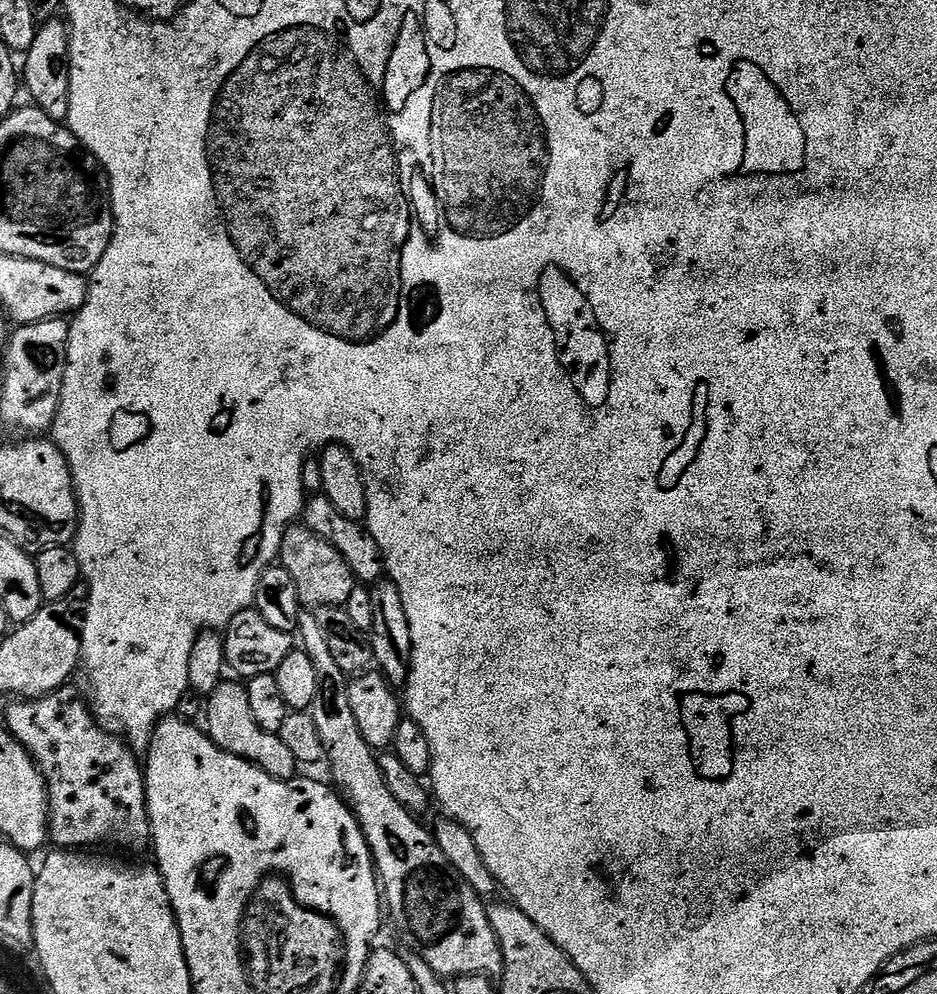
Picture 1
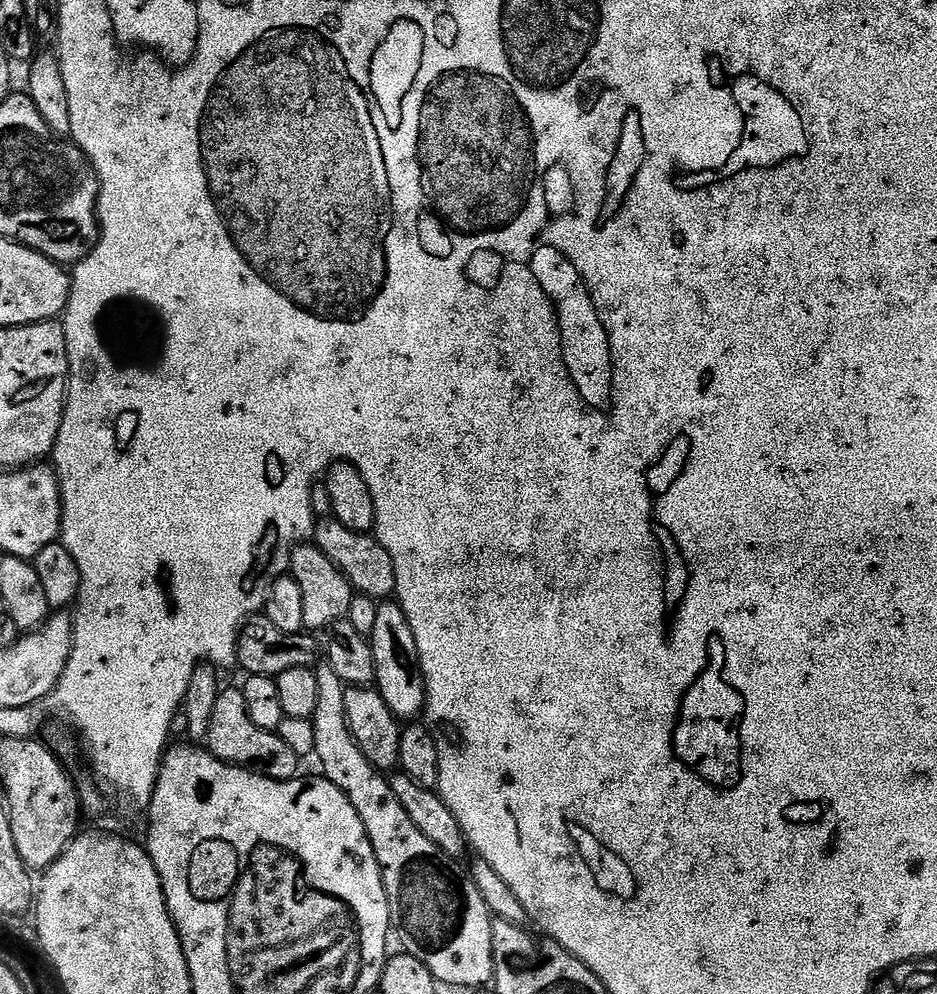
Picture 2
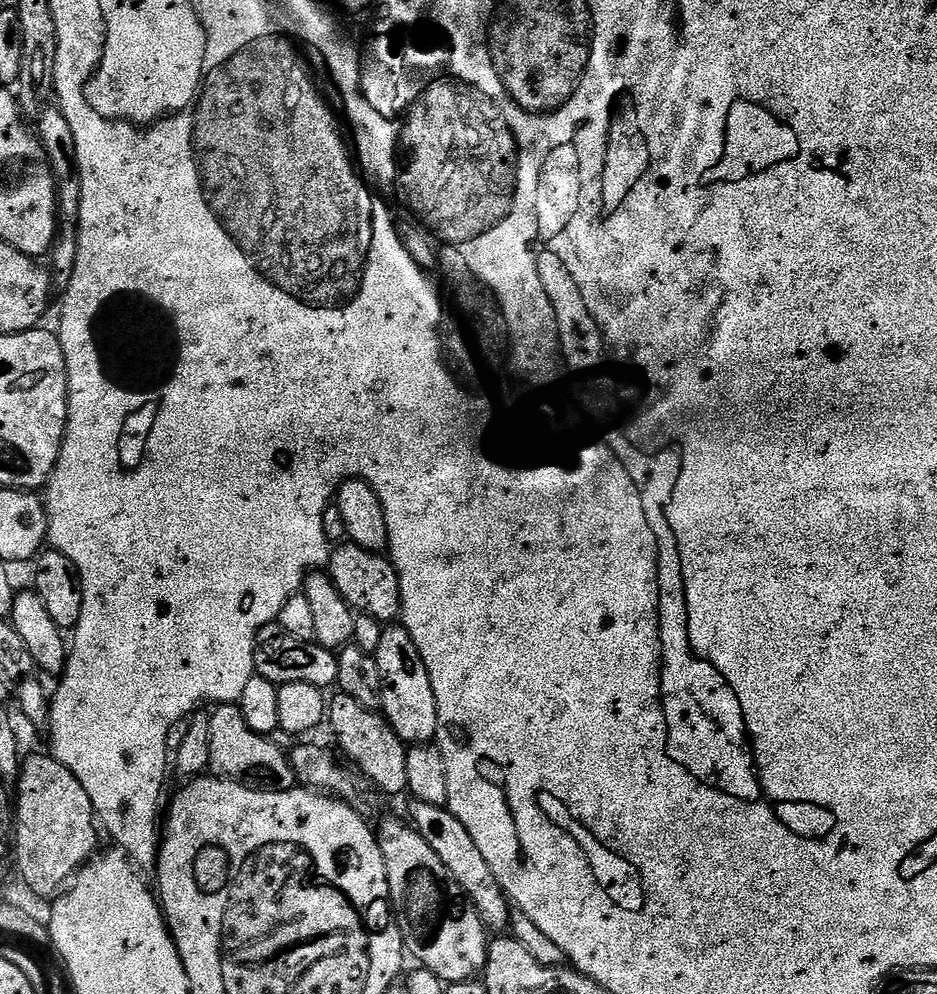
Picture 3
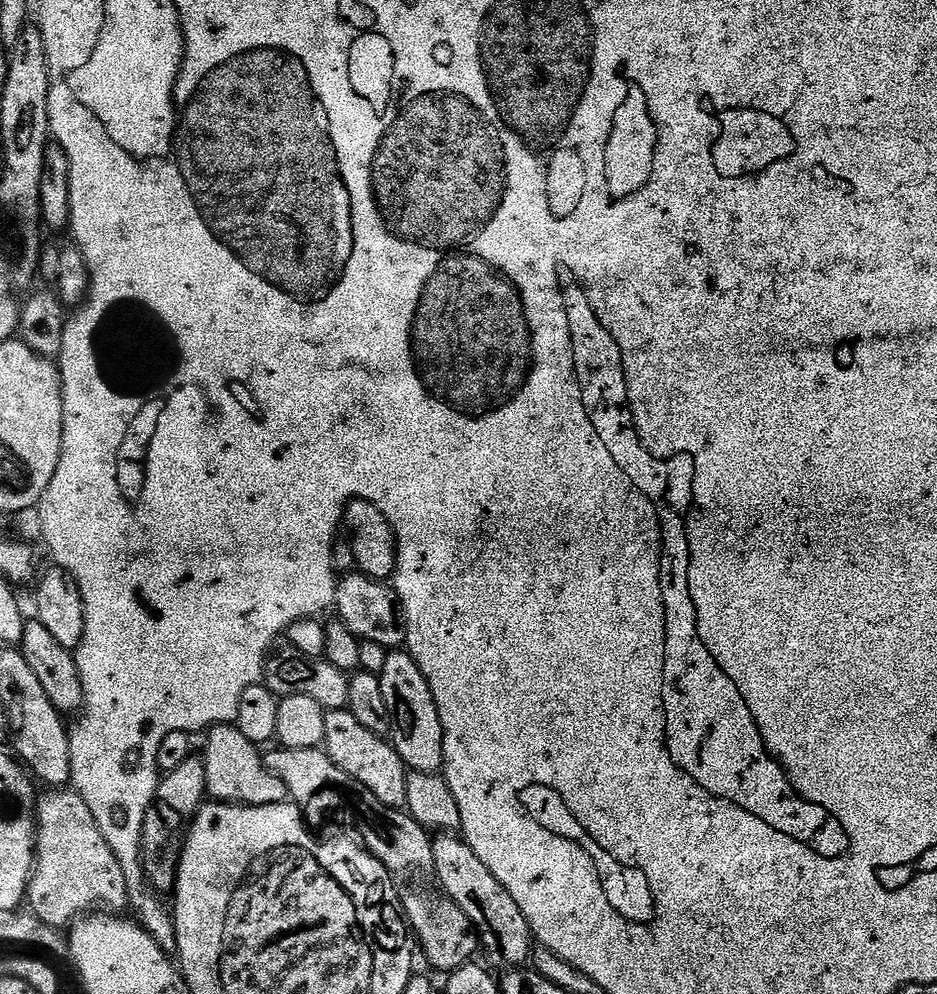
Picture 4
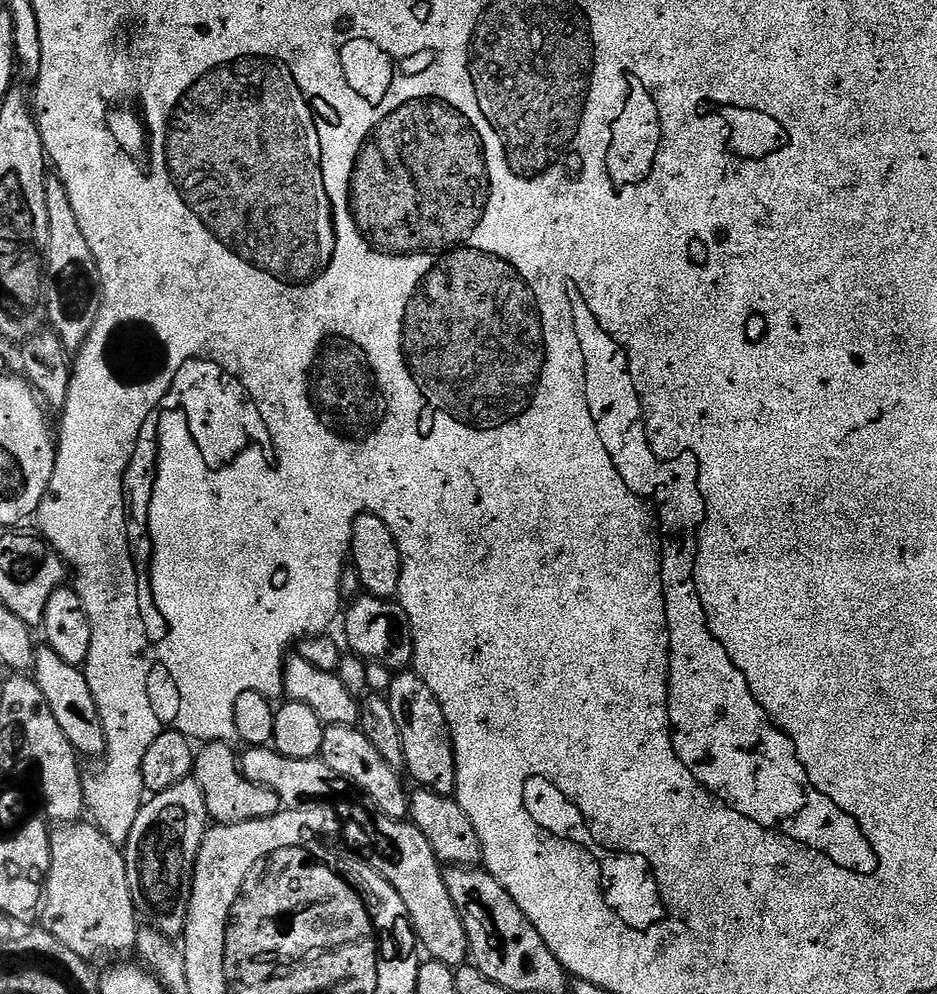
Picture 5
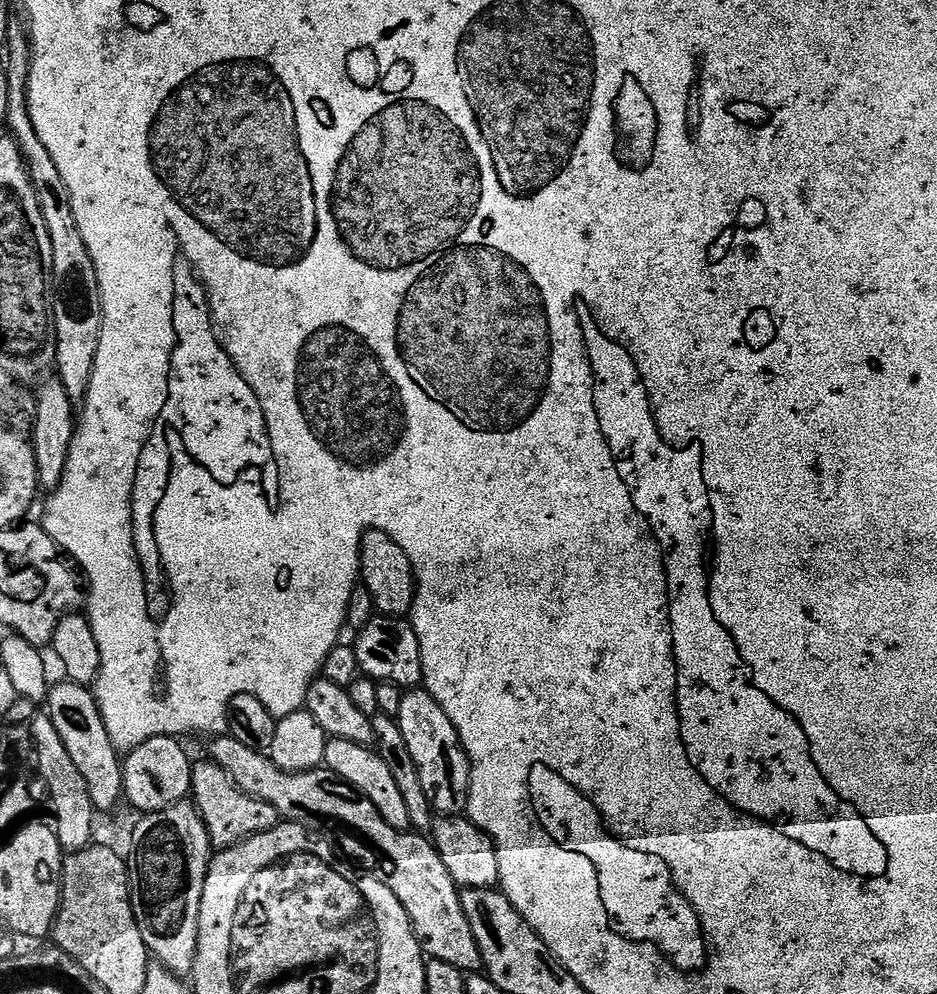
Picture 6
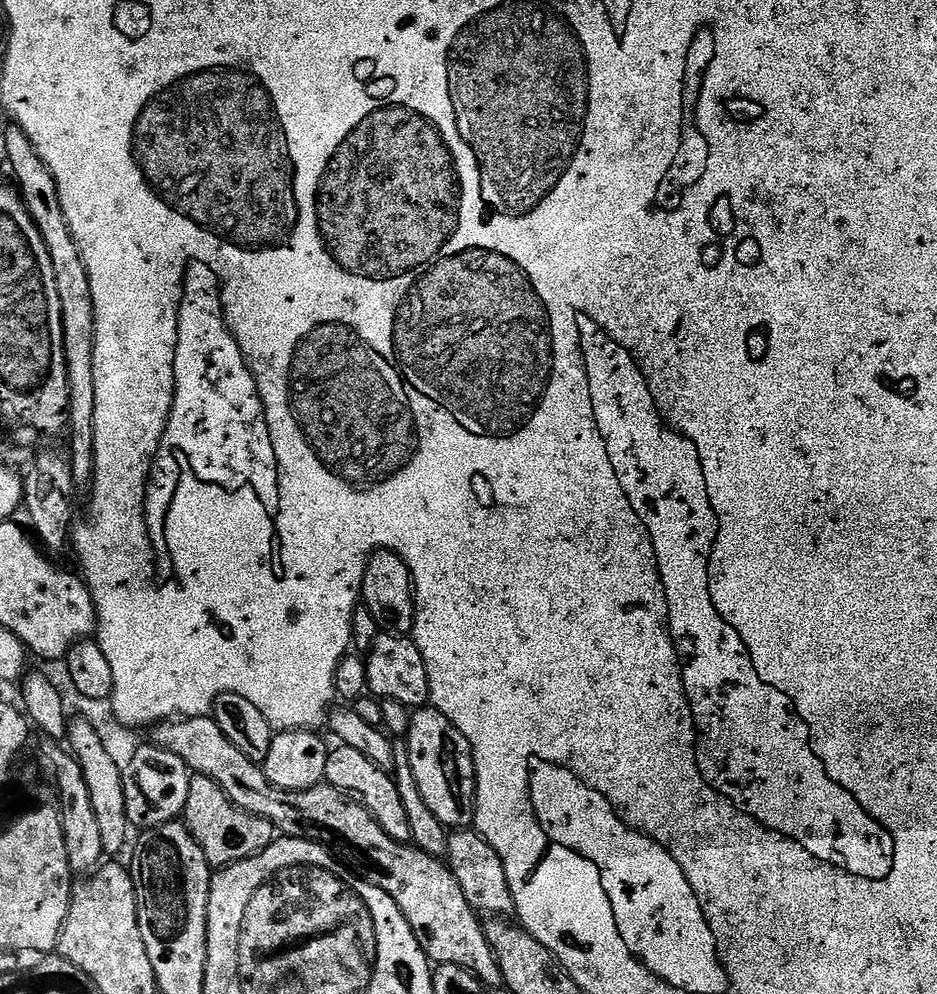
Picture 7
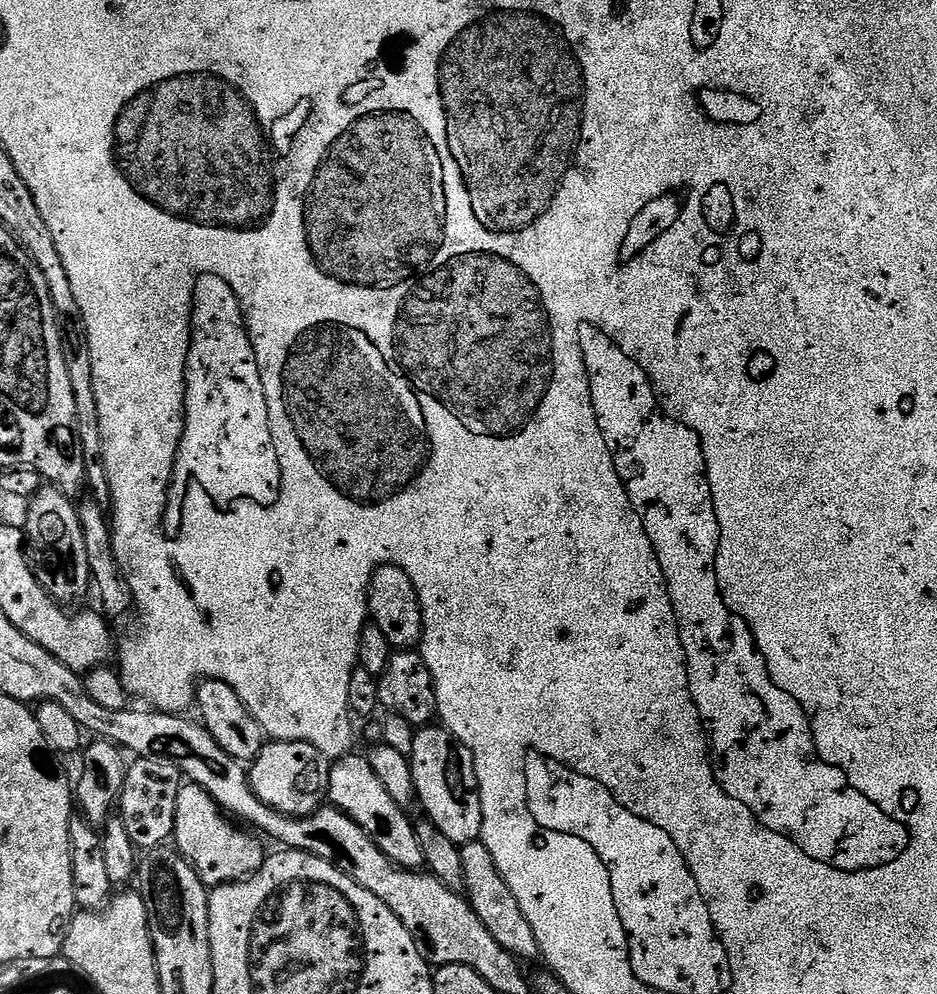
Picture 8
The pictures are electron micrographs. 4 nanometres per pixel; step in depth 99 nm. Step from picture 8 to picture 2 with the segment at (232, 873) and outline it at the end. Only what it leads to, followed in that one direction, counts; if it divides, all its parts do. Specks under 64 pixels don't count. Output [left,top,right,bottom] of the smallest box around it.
[206,687,301,780]

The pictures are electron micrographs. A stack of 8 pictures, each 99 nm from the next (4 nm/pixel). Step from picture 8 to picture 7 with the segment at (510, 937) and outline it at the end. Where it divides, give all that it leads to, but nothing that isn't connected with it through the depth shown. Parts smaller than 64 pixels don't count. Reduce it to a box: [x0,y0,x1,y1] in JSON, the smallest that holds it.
[446,830,516,918]

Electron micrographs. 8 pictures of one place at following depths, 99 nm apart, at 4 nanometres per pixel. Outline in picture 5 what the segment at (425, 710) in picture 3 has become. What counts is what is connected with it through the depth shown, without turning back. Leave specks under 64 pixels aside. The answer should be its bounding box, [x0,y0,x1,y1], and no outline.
[386,670,456,796]

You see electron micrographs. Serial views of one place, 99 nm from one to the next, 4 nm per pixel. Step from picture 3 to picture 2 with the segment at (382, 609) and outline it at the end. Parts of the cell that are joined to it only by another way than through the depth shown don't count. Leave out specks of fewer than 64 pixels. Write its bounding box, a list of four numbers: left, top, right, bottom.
[314,518,395,602]

